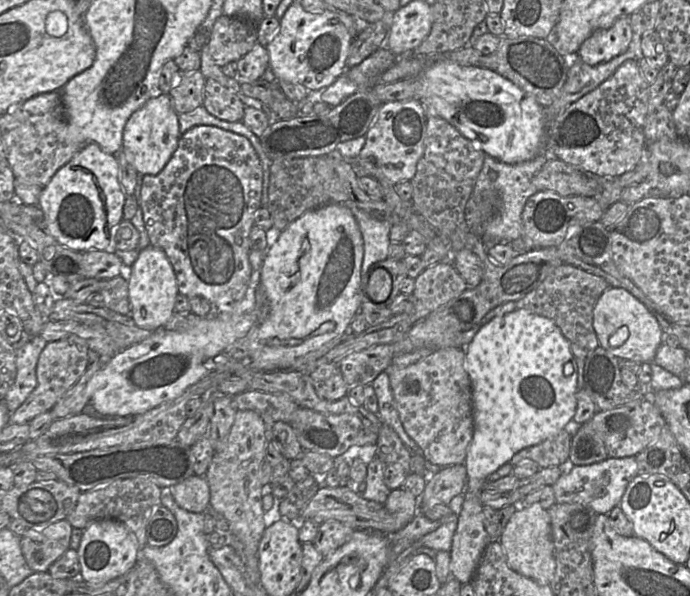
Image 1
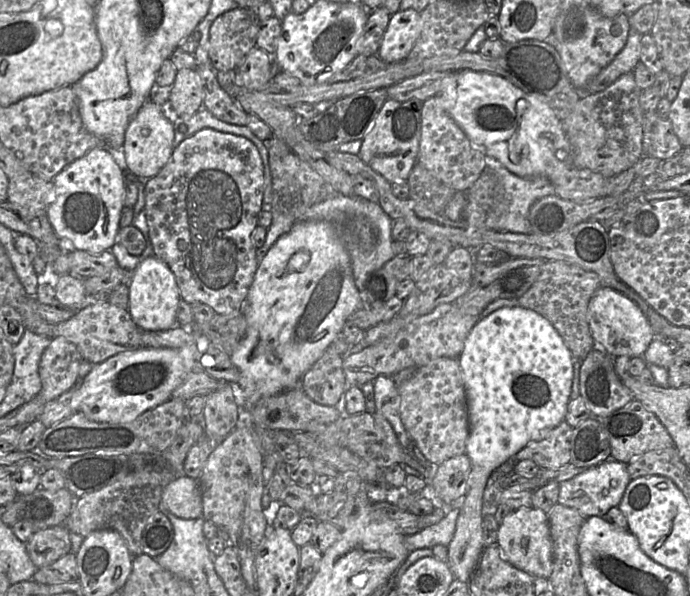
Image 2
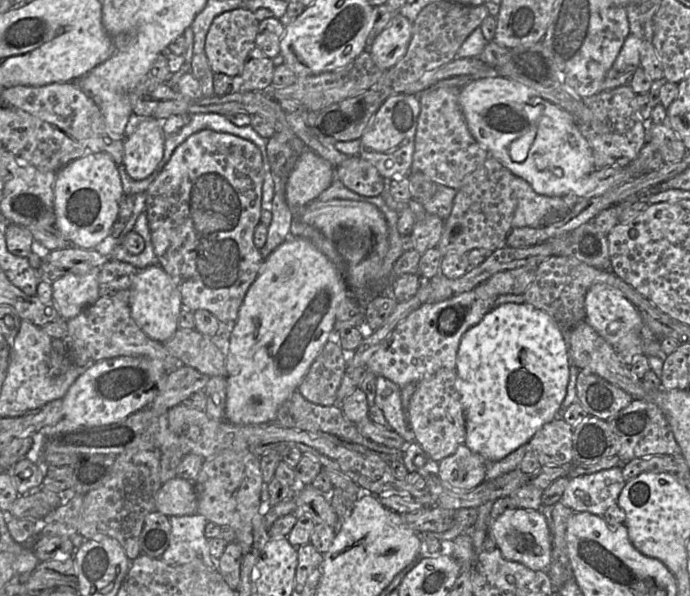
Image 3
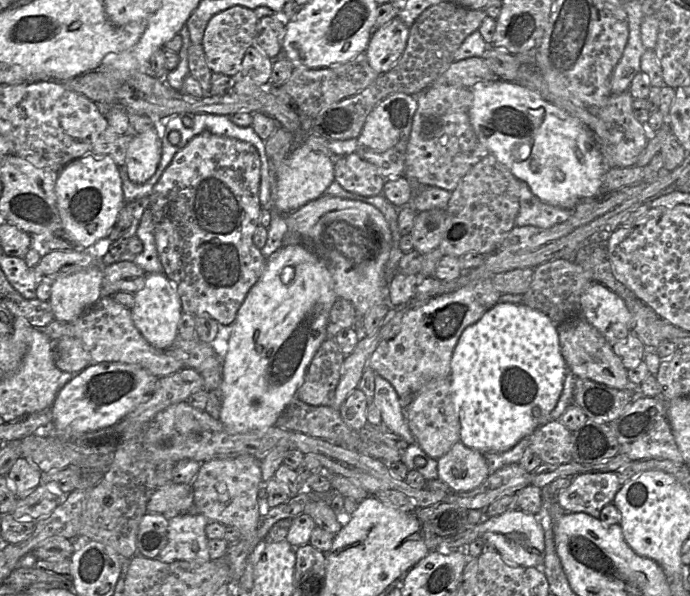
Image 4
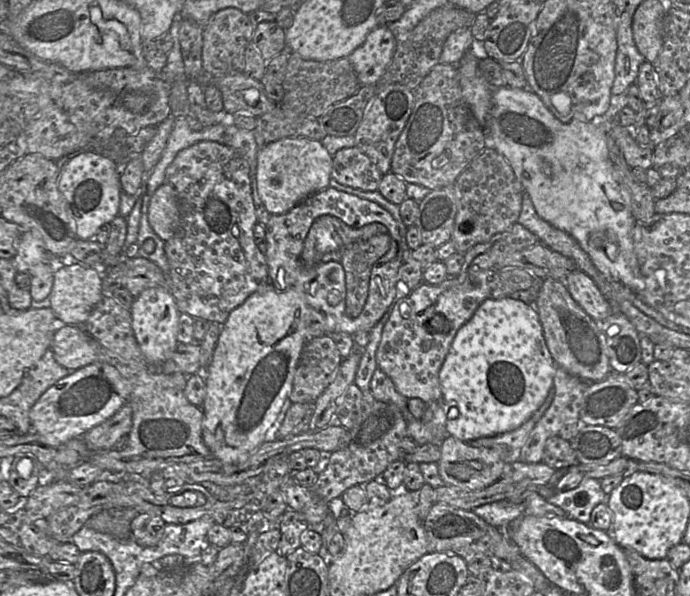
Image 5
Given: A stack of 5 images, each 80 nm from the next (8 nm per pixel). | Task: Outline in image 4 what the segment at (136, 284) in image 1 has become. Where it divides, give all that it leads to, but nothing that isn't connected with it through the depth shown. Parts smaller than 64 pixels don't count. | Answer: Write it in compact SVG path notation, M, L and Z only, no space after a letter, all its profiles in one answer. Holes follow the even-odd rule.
M164 273L147 275L144 287L134 294L131 313L135 327L150 345L159 350L166 350L174 345L178 338L182 306L175 286Z

